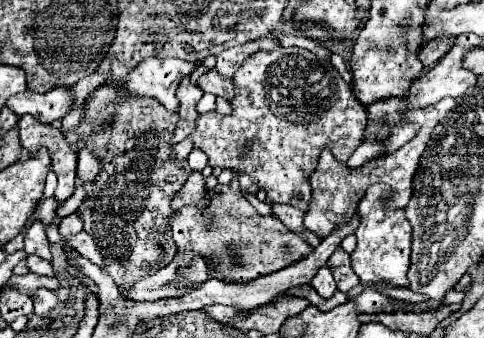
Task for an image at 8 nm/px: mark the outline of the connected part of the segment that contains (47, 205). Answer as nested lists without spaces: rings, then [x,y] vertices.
[[[45,198],[37,204],[37,212],[33,218],[41,220],[43,224],[51,224],[55,220],[55,210],[59,208],[59,204],[55,202],[55,198]]]

